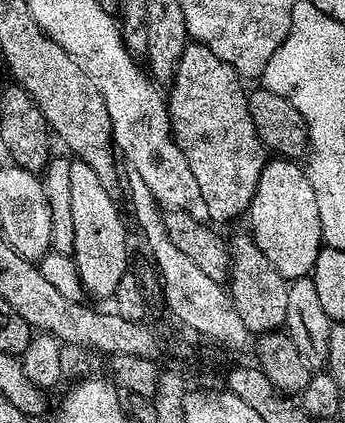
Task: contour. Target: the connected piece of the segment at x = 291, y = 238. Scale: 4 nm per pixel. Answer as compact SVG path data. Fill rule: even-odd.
M273 158L266 163L263 174L259 174L259 186L255 186L255 198L251 198L247 213L248 231L253 241L267 254L267 262L279 270L288 281L310 275L315 266L315 258L323 247L321 223L319 222L319 202L315 202L315 190L311 190L308 171L300 163L284 158Z

